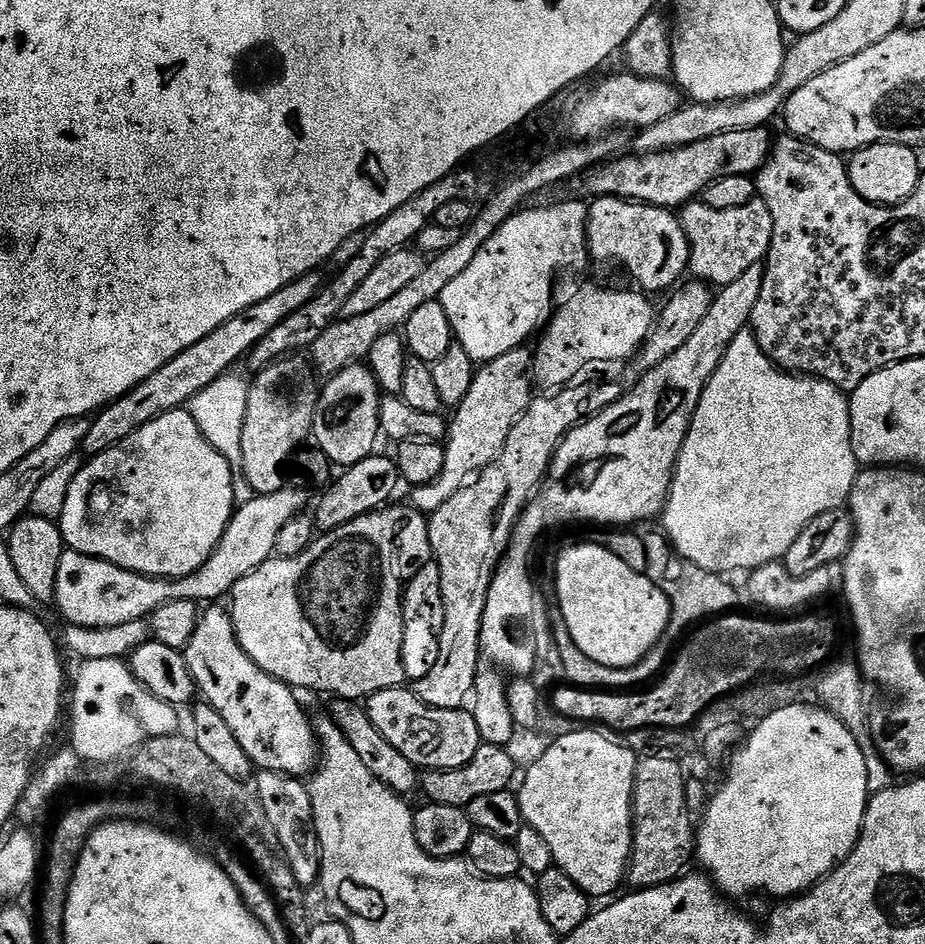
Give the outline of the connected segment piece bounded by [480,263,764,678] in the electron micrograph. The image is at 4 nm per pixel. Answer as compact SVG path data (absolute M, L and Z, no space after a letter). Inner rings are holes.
M759 263L750 266L750 270L745 270L739 278L734 278L734 282L723 285L715 293L706 318L702 318L702 326L694 330L694 334L679 350L674 350L670 358L658 362L658 366L635 381L618 398L618 402L606 406L583 424L577 424L564 436L552 456L552 467L548 469L544 483L532 493L524 511L516 519L508 550L492 576L480 631L480 655L487 663L489 660L494 667L509 672L512 678L533 675L531 672L536 668L536 632L532 629L532 615L536 612L536 588L532 585L532 572L528 569L528 555L536 539L547 528L556 528L571 520L589 520L595 526L636 526L632 524L648 520L651 516L659 517L663 513L668 502L668 491L672 488L672 476L676 472L676 460L684 445L692 415L698 410L698 402L706 390L708 379L714 370L718 370L730 342L734 342L734 338L738 338L738 334L751 325L754 306L762 292L763 277L764 265Z

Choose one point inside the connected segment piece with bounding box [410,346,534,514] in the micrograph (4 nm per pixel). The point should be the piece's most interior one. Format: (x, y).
(500, 393)

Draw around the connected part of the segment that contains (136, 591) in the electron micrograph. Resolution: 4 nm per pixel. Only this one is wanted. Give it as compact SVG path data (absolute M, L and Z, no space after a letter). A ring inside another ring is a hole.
M285 486L279 488L274 494L265 496L253 495L244 505L233 511L232 521L226 526L218 546L210 554L205 562L192 576L181 580L156 580L152 576L143 576L137 572L130 572L125 568L114 566L105 560L99 560L86 554L78 554L71 550L65 550L62 554L62 562L58 562L58 576L56 578L55 607L60 607L60 612L65 616L68 624L77 624L86 628L109 628L110 626L122 626L122 622L134 622L151 617L158 606L175 600L195 600L197 602L220 602L231 593L232 587L242 578L246 578L258 566L262 566L267 560L273 559L278 542L278 533L286 522L290 522L295 516L305 511L304 503L308 500L307 491Z

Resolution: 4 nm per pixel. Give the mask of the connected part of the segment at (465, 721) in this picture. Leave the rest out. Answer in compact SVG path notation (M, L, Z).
M411 687L387 688L378 690L378 694L369 696L366 701L366 711L370 722L378 728L378 734L394 746L418 770L454 770L466 766L474 754L478 754L481 738L478 734L478 722L473 718L471 711L464 708L435 708L419 700Z

